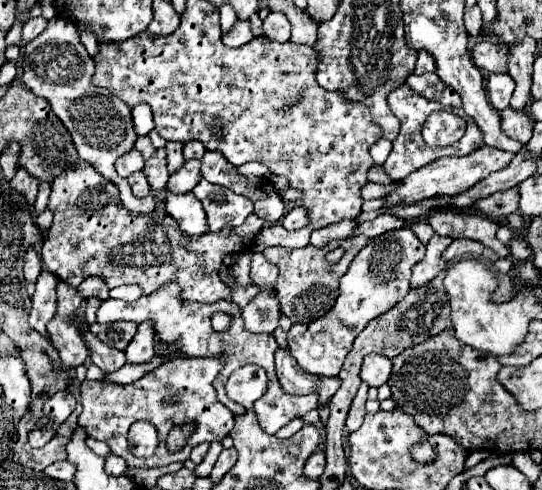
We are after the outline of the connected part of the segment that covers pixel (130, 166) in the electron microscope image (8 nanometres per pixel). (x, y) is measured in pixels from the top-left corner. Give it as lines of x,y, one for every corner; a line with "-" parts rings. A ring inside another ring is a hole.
131,150
131,152
123,154
123,156
117,160
115,168
117,168
117,172
119,172
121,178
129,178
133,172
143,170
143,162
145,162
143,156
141,156
137,150

